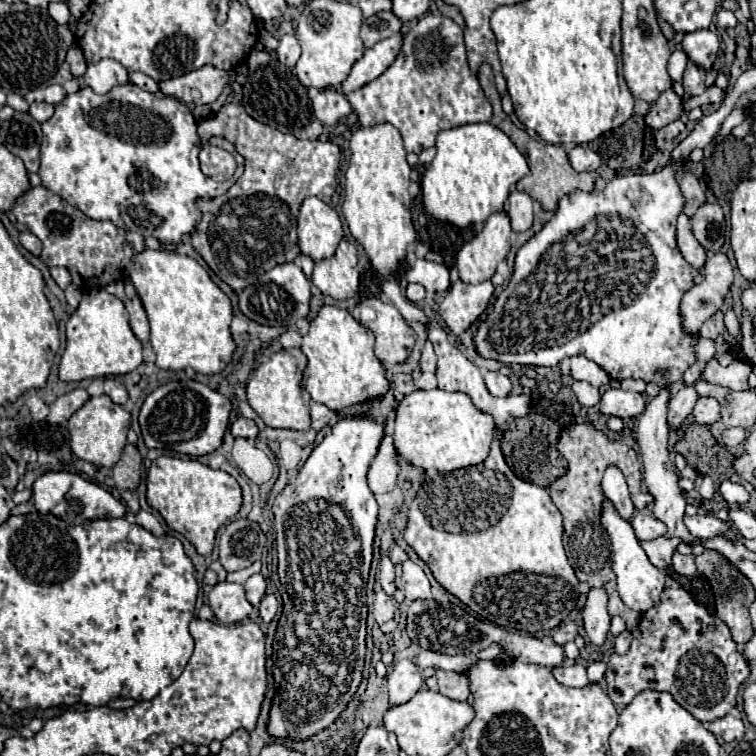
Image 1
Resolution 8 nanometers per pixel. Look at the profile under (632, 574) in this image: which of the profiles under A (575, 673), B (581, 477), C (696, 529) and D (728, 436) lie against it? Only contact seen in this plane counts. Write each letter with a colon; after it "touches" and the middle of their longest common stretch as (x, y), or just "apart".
A: apart
B: touches (612, 563)
C: apart
D: apart

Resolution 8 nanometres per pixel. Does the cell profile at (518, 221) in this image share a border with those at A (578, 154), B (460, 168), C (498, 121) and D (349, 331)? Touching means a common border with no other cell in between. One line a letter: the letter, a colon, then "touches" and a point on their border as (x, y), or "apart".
A: apart
B: touches (507, 198)
C: touches (527, 194)
D: apart

